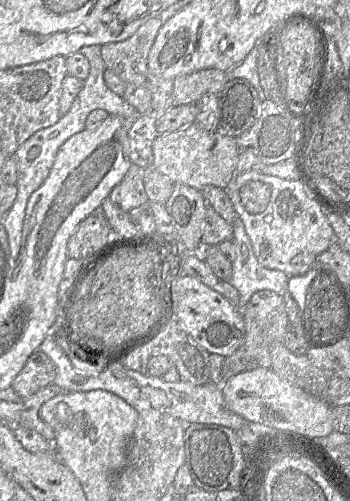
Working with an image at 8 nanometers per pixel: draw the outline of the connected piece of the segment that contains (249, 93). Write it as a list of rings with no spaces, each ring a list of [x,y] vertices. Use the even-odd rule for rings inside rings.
[[[242,78],[228,80],[217,96],[219,121],[216,132],[233,138],[252,127],[260,116],[261,102],[265,99]]]

